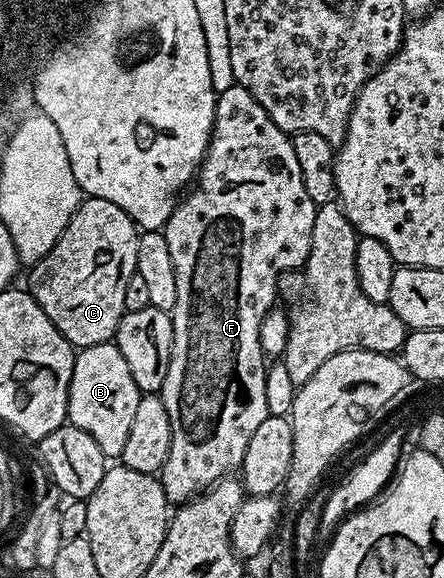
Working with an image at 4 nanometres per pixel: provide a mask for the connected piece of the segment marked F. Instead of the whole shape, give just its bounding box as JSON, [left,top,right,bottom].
[160,85,318,505]

